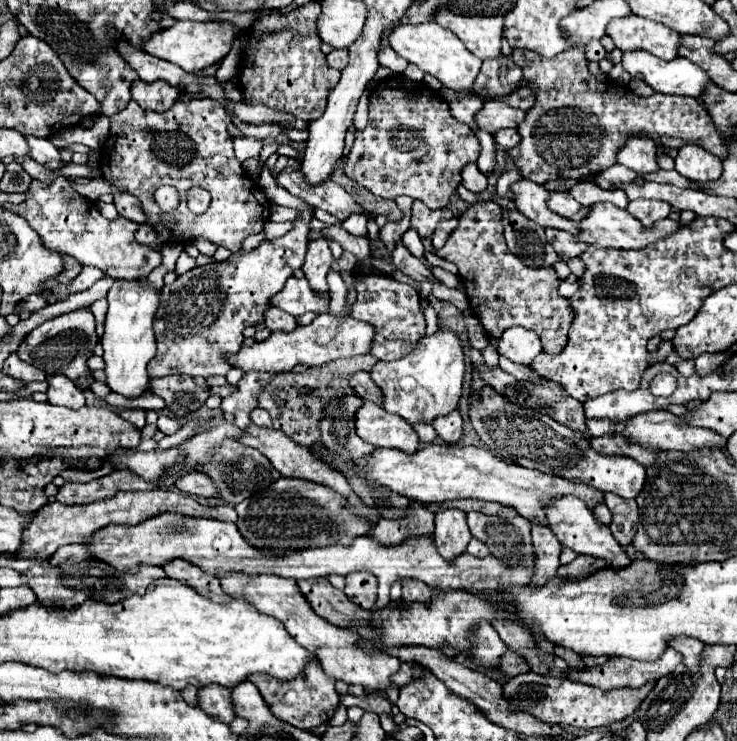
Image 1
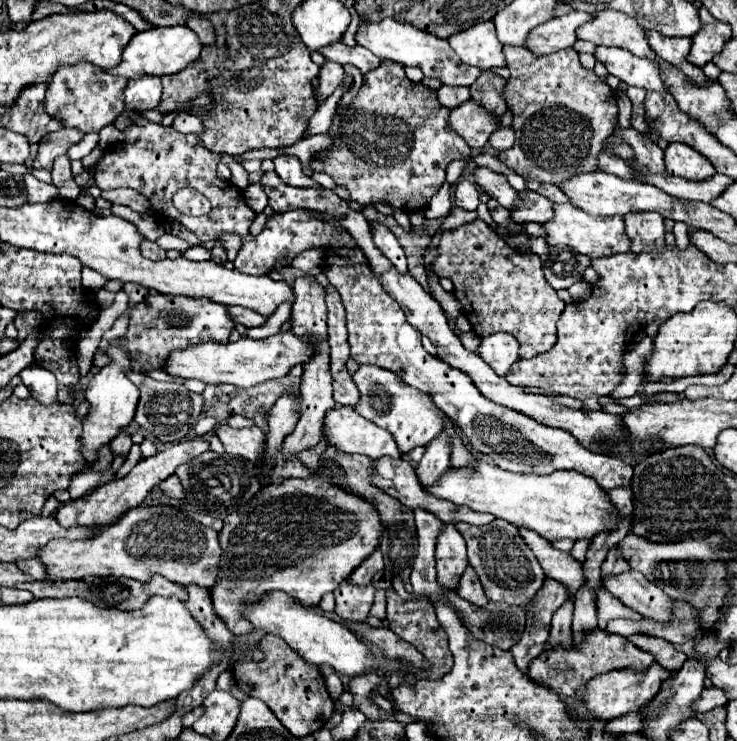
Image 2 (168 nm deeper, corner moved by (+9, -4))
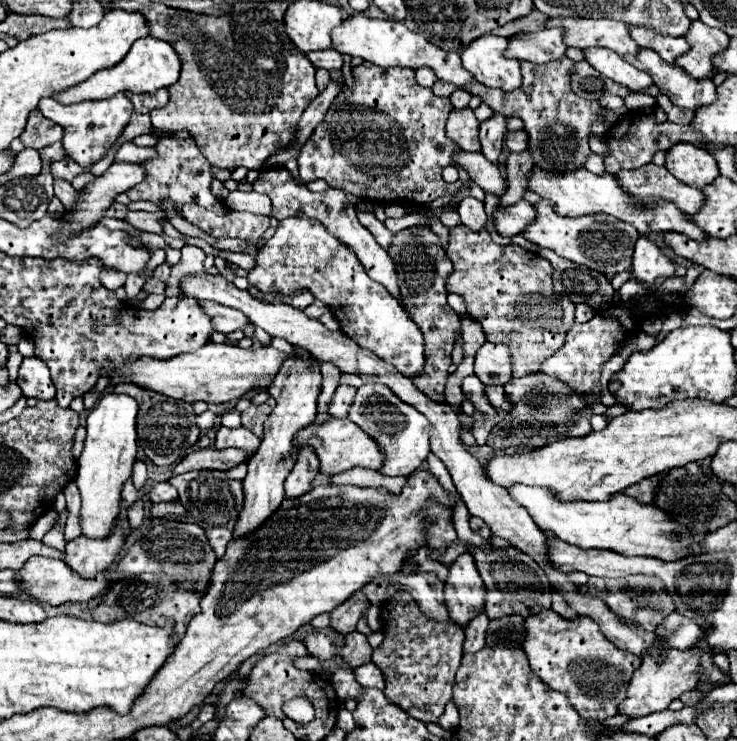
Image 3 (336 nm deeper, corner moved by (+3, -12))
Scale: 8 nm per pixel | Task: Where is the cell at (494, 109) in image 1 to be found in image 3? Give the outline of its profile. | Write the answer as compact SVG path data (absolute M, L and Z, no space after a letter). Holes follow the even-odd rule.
M472 108L452 110L446 122L446 134L466 152L480 152L478 120Z

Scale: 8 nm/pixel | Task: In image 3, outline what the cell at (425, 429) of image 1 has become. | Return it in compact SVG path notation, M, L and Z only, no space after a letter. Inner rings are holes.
M431 452L427 459L428 470L438 479L443 488L452 494L455 494L456 505L452 508L452 520L454 520L454 528L458 532L458 538L466 544L470 544L470 548L474 548L472 558L476 560L478 572L484 580L486 586L486 614L490 618L502 618L502 616L510 616L510 614L520 614L520 616L532 616L532 614L540 614L544 610L550 608L552 602L552 588L550 582L546 580L542 568L522 550L510 546L510 548L502 548L504 552L490 552L490 548L486 548L486 538L478 536L469 526L470 514L466 504L463 502L461 496L457 492L451 476L444 466L443 462L439 460Z

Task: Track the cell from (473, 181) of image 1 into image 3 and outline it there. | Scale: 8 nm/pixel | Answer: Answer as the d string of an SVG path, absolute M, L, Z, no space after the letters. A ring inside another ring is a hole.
M468 196L462 198L458 204L458 214L464 226L472 228L472 230L482 230L486 224L486 212L484 212L484 202Z

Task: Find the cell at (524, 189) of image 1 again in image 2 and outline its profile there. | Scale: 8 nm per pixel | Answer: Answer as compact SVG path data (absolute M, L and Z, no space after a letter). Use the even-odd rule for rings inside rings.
M476 168L474 170L474 178L476 178L476 184L490 196L490 198L494 198L494 200L498 200L504 208L514 208L514 204L516 204L516 190L508 184L508 180L502 176L502 174L498 174L498 172L494 172L494 170L490 170L490 168Z

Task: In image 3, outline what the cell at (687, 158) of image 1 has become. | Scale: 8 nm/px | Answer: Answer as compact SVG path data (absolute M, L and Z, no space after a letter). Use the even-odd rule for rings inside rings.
M688 142L674 144L666 154L664 166L672 176L692 188L704 188L720 176L718 164L712 154Z

